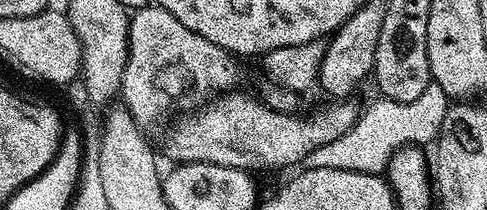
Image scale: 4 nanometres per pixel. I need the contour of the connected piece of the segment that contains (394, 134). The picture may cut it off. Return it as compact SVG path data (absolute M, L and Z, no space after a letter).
M432 81L425 89L425 93L421 93L421 97L417 97L417 101L402 103L382 97L376 98L376 100L376 103L371 103L367 108L365 106L362 108L359 118L355 120L355 126L347 130L341 137L337 137L337 141L329 141L329 145L321 145L321 149L309 153L305 160L306 166L320 167L321 169L353 169L357 173L383 175L387 170L387 162L401 148L412 145L428 145L427 143L434 144L438 140L439 131L443 128L449 106L447 94L445 89L441 89L441 85Z

